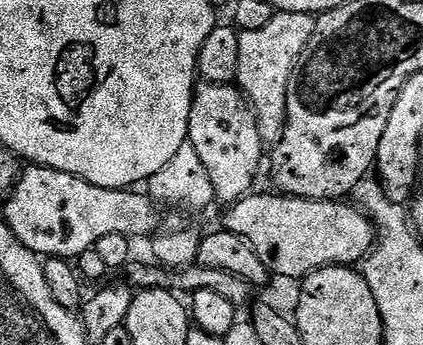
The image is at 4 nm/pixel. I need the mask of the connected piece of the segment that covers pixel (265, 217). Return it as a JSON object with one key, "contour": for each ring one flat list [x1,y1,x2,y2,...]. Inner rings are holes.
{"contour":[[258,192,250,193,241,201,234,203,225,214,224,229,235,232,235,236,243,236,243,240,247,240,251,244,251,248,255,248,255,252,260,258,265,261,265,265,269,267,274,275,282,274,283,276,291,276,298,280,304,279,305,275,313,273,315,270,322,270,325,266,348,266,352,267,353,262,360,263,374,249,375,246,375,226,371,221,370,215,364,209,356,210,353,206,348,206,348,201,334,200,332,202,316,202,310,198,290,198,282,196,280,193,272,192,273,194,257,194]]}

